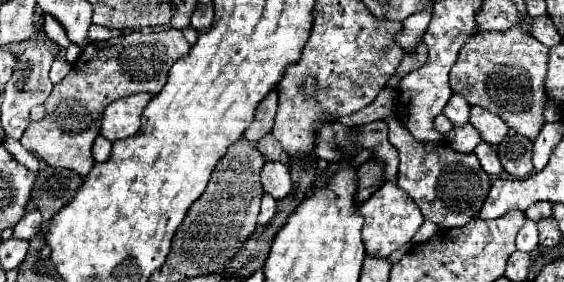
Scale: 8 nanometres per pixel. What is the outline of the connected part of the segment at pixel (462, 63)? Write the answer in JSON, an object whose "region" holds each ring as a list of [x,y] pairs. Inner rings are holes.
{"region":[[[520,24],[506,32],[474,34],[462,46],[450,70],[450,86],[464,96],[470,106],[480,106],[498,114],[518,134],[534,140],[542,130],[542,110],[546,104],[546,62],[548,46],[532,38]]]}

